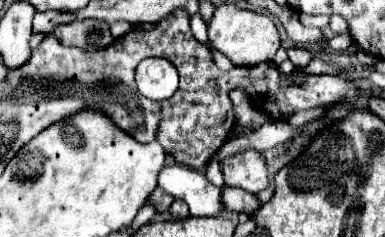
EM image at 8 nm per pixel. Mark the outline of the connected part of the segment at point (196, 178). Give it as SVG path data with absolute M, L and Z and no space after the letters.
M165 165L159 173L159 187L189 205L193 217L221 215L221 187L207 181L203 173L187 165Z

